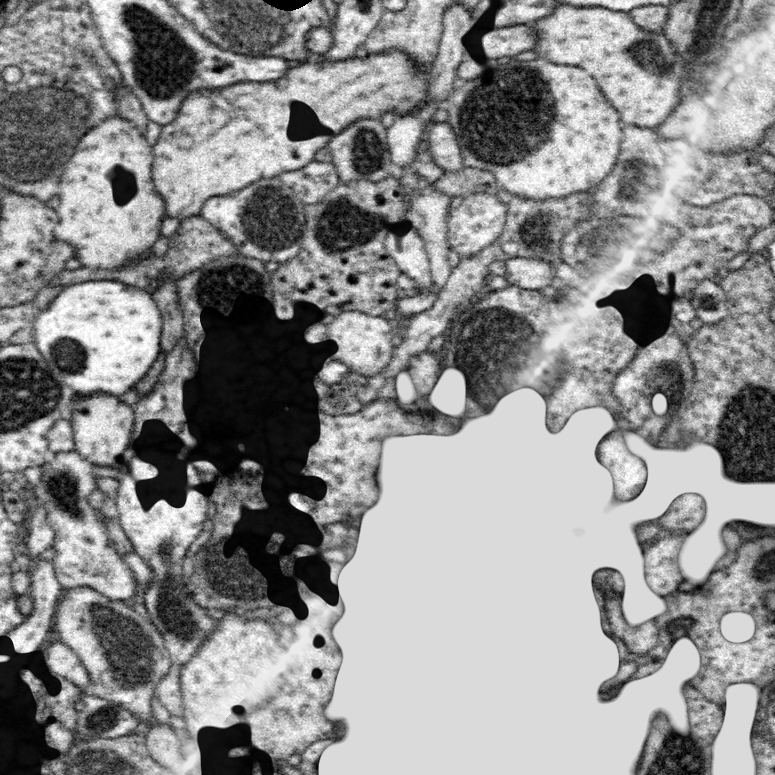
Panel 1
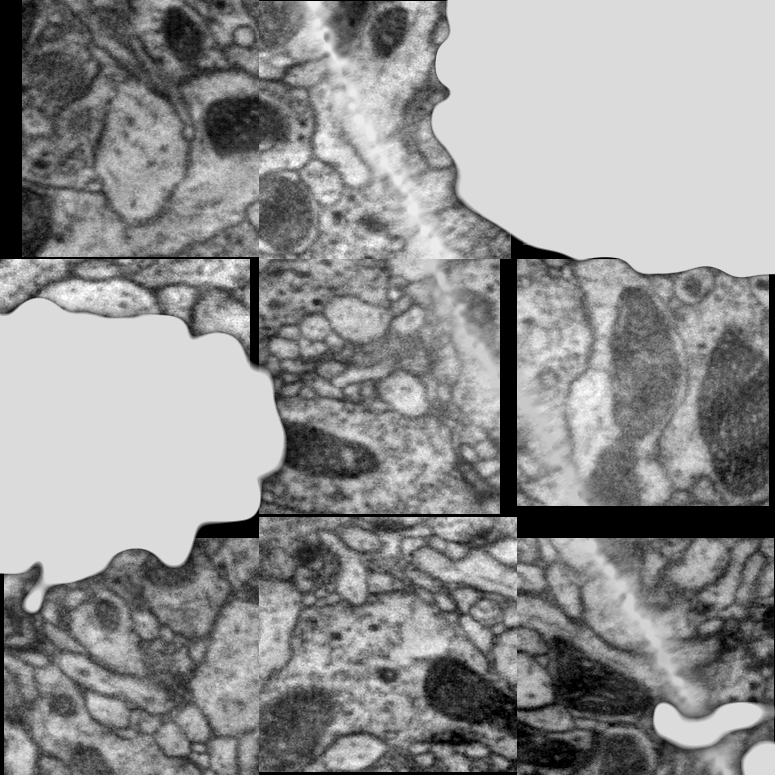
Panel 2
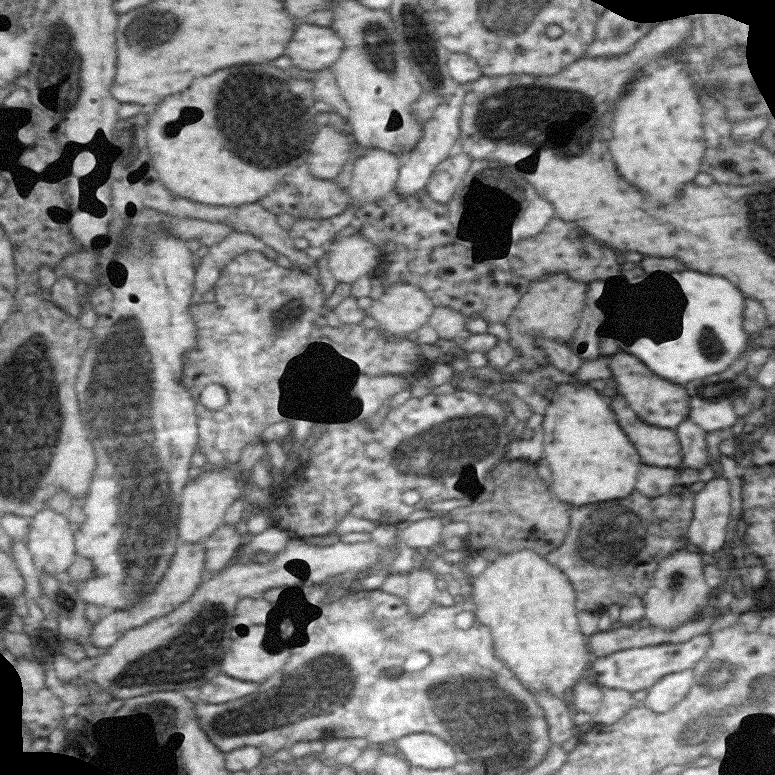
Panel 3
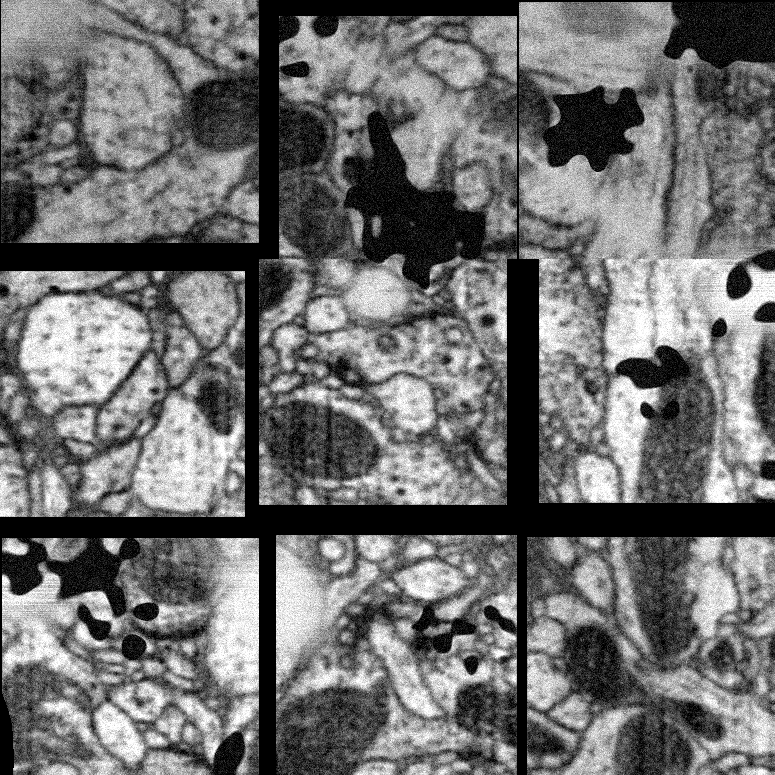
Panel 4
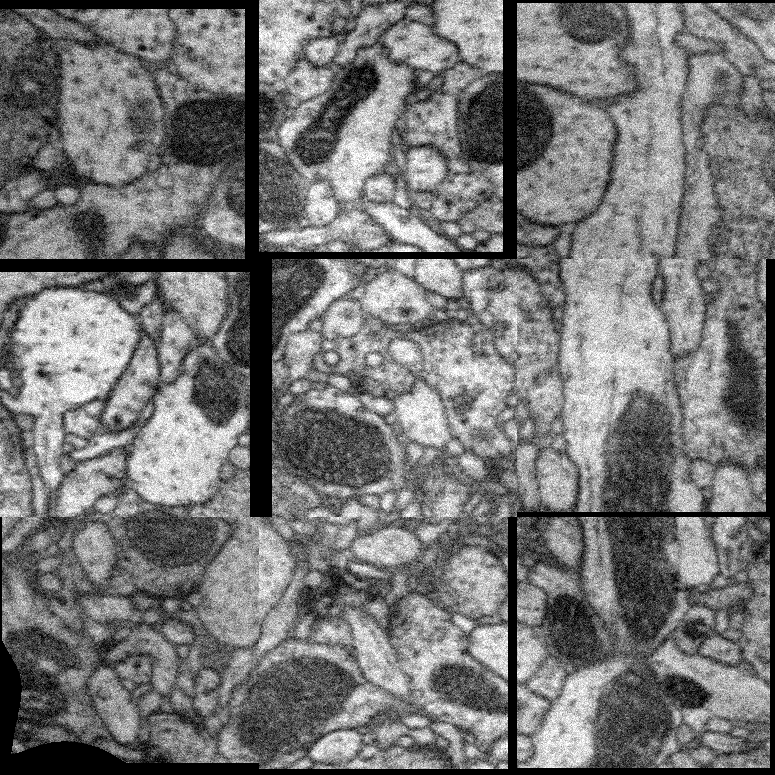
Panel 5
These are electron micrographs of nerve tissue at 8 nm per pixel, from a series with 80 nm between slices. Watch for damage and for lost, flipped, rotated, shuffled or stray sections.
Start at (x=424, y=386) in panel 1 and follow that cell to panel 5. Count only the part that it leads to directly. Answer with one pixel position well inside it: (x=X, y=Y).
(x=422, y=416)

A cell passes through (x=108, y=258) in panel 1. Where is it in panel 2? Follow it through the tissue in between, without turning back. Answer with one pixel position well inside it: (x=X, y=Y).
(x=142, y=158)

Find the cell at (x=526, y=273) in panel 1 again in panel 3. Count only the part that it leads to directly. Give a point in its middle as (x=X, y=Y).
(x=218, y=255)

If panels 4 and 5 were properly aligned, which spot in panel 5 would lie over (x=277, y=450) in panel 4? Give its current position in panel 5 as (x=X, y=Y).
(x=292, y=457)

